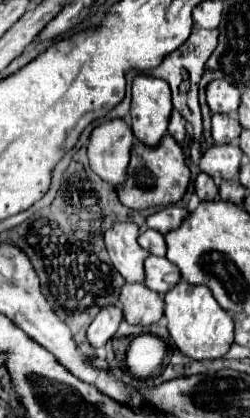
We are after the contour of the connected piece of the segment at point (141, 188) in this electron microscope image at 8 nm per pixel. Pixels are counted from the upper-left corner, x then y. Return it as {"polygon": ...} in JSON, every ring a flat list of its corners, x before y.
{"polygon":[[167,133,157,147,147,147,135,141,131,149,131,161,127,165,127,175,121,185,115,187,119,201,129,209,147,209,147,207,165,207,177,203,189,185,189,167,185,163,183,149,179,143]]}

